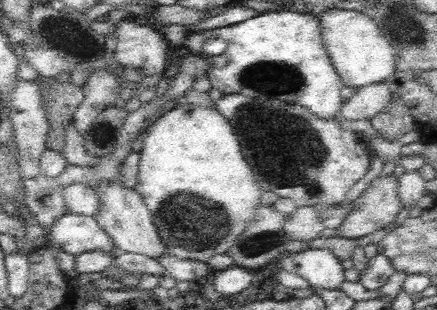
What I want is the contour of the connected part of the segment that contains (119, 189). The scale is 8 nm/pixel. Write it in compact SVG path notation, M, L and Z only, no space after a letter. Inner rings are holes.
M121 183L101 184L101 186L93 186L93 188L100 198L98 214L94 218L120 252L137 253L155 259L167 253L159 232L157 232L157 226L153 224L151 212L143 203L143 198L138 192Z

